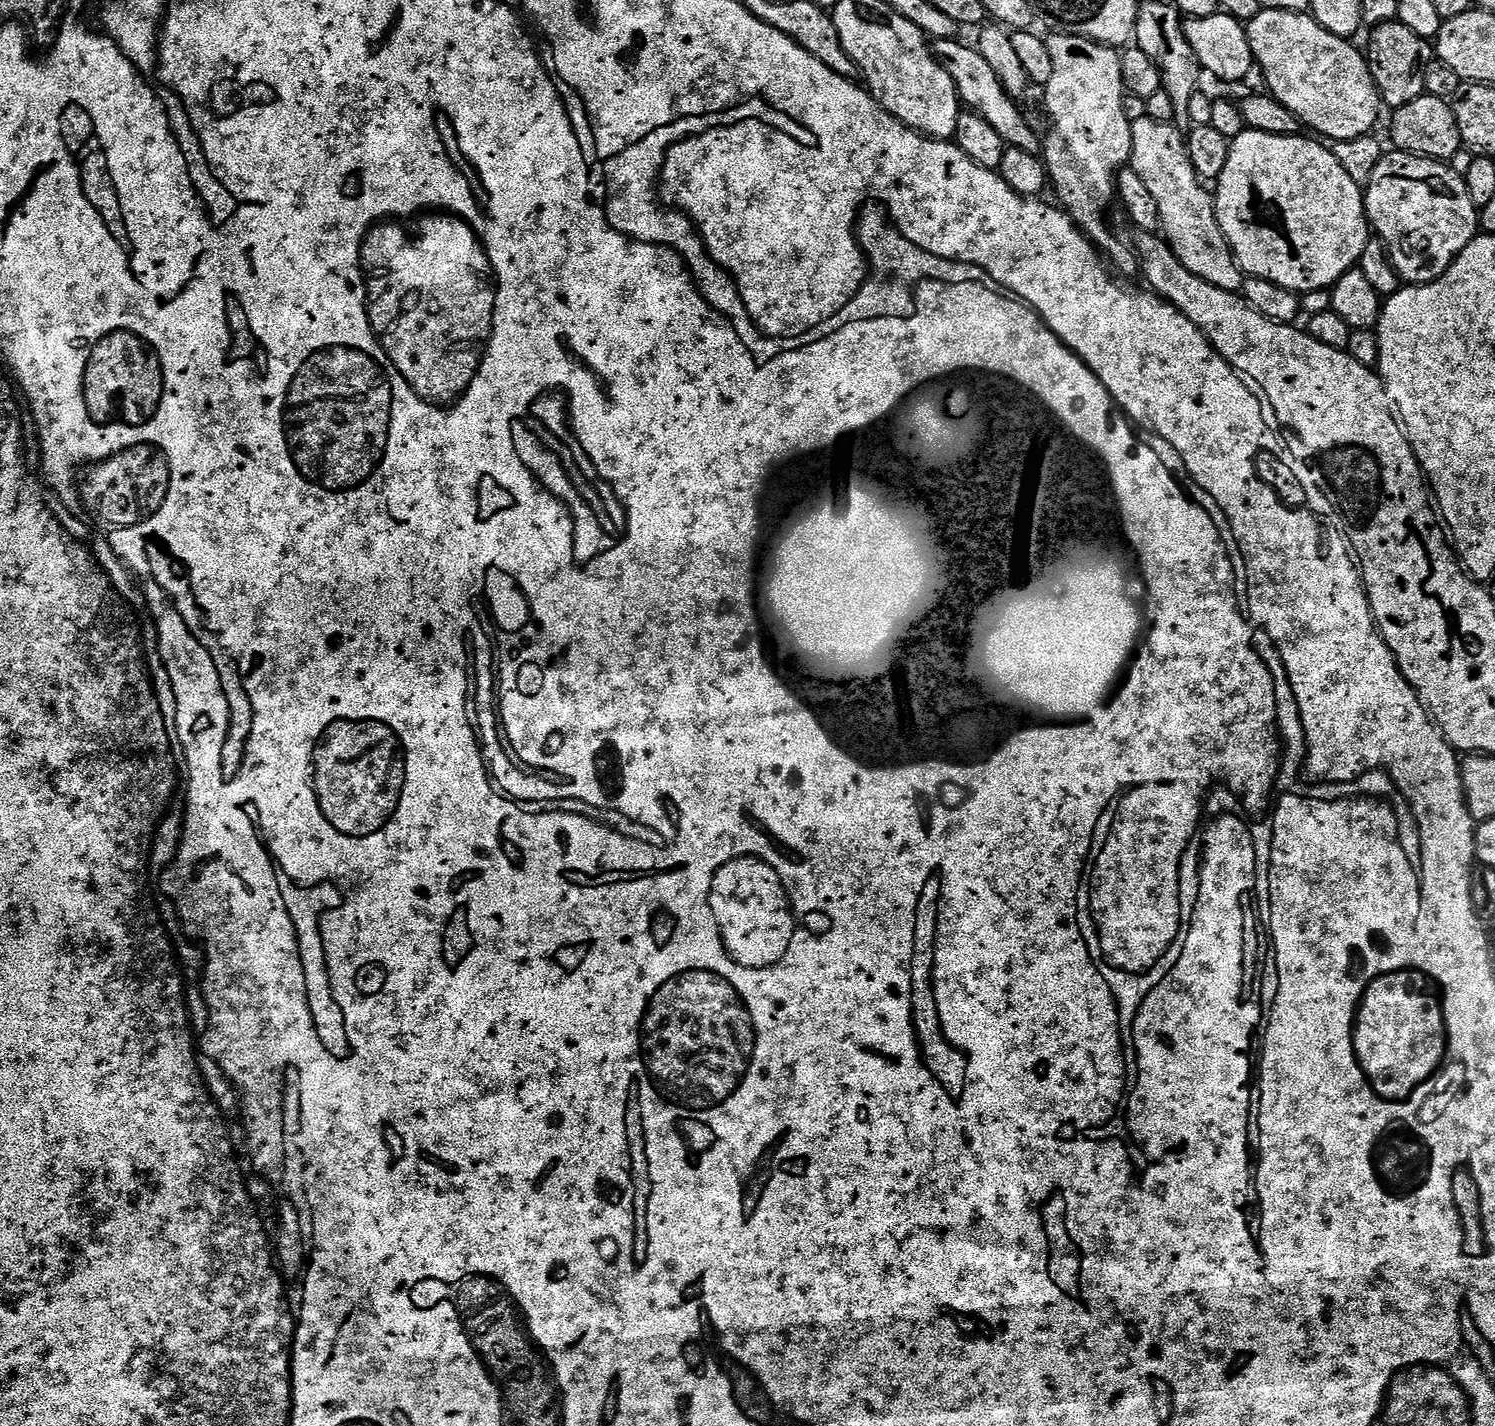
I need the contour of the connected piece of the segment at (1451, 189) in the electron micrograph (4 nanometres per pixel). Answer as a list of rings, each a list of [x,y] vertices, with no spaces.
[[[1385,151],[1370,174],[1363,194],[1371,231],[1383,242],[1392,269],[1405,285],[1428,284],[1438,279],[1478,235],[1478,210],[1470,198],[1470,190],[1466,190],[1464,177],[1439,160],[1427,160],[1409,152]]]

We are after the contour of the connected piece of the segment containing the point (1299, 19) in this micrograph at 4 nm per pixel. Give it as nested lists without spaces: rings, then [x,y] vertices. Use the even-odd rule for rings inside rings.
[[[1269,8],[1247,21],[1246,31],[1253,61],[1264,74],[1267,91],[1282,102],[1286,110],[1293,112],[1305,129],[1313,128],[1317,137],[1328,142],[1356,139],[1373,131],[1371,128],[1382,109],[1380,91],[1368,69],[1365,53],[1361,49],[1359,52],[1351,39],[1330,34],[1330,30],[1323,28],[1311,14]]]

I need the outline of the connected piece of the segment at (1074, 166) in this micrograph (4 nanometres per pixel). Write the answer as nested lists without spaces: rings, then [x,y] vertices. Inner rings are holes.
[[[1055,34],[1047,37],[1050,58],[1054,61],[1054,78],[1043,85],[1044,104],[1048,107],[1048,116],[1056,127],[1056,136],[1064,143],[1064,153],[1057,160],[1048,160],[1046,171],[1051,187],[1056,187],[1059,207],[1071,216],[1077,228],[1096,245],[1101,253],[1109,252],[1118,267],[1124,268],[1131,260],[1133,253],[1112,233],[1103,216],[1111,204],[1114,204],[1114,181],[1117,172],[1121,171],[1132,158],[1132,124],[1122,114],[1122,98],[1125,96],[1122,82],[1122,66],[1115,47],[1096,44],[1081,36]]]

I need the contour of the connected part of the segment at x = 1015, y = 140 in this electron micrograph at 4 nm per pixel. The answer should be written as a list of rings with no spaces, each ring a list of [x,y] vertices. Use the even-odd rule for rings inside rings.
[[[956,38],[932,40],[930,47],[933,58],[940,63],[942,70],[946,70],[946,74],[950,74],[950,78],[954,78],[954,86],[961,101],[986,122],[990,122],[990,126],[994,126],[994,130],[1003,138],[1007,147],[1039,153],[1041,151],[1040,140],[1036,137],[1035,130],[1024,121],[1024,116],[1020,113],[1019,106],[1016,105],[1019,103],[1008,95],[1002,82],[998,82],[998,74],[994,74],[994,70],[990,70],[990,65],[987,64],[986,58],[982,58],[979,50],[972,46],[967,48],[958,41],[959,39]]]

